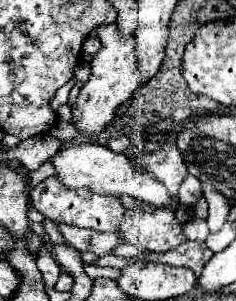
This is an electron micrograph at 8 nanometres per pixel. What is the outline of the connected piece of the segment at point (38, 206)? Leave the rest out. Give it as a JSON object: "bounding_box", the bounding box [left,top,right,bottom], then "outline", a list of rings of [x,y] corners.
{"bounding_box":[30,176,125,232],"outline":[[[53,176],[39,182],[32,189],[30,196],[33,207],[45,218],[53,222],[79,226],[79,228],[99,230],[99,232],[117,232],[117,226],[125,214],[125,208],[117,196],[103,196],[91,190],[65,190],[65,186],[61,186],[61,182],[57,182],[57,178]]]}

